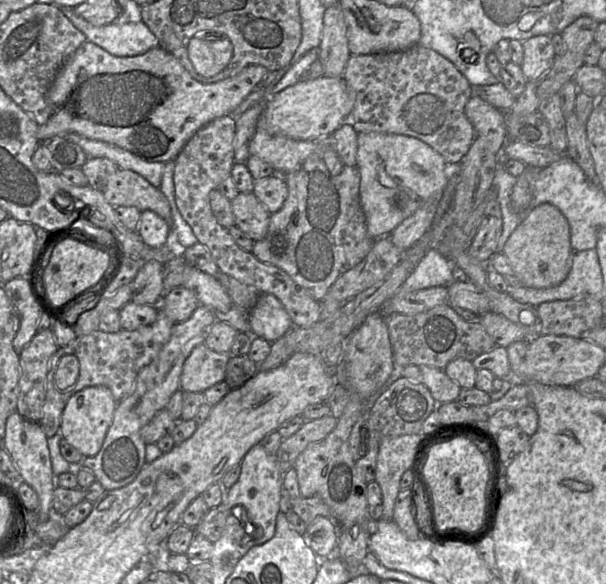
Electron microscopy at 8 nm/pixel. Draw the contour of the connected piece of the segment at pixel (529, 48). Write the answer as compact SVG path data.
M533 36L523 41L522 46L522 73L527 81L537 80L552 67L555 59L551 36Z

